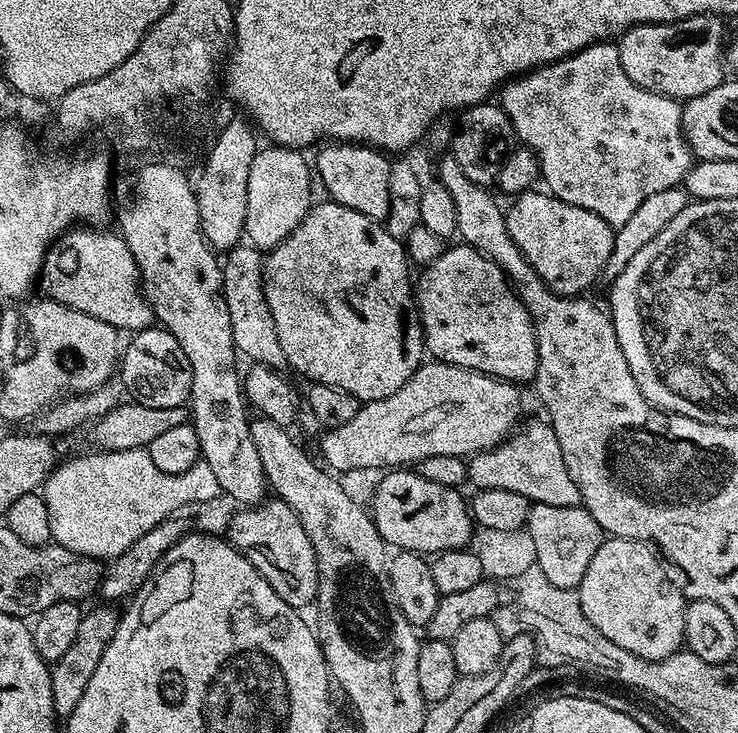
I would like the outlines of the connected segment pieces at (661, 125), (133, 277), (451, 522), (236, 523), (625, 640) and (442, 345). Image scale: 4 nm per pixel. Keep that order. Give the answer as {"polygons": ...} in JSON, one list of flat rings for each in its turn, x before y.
{"polygons":[[[597,42,590,45,589,48,584,48,572,56,568,56,565,60,556,60,552,64,543,64,541,68,533,68,532,71,525,72,523,76,507,81,499,96,498,103,510,118,515,139,523,147,532,149,532,153,538,158,540,180,543,187,562,202,570,202,570,206,582,206,582,210,590,210,594,214,598,214,598,218,602,218,607,224,612,225,613,229,621,228,634,215,634,210,638,210,638,206,642,206,642,202,646,202,646,198,650,198,650,194,658,194,658,190,677,187,683,181,684,175,692,169,694,163,692,147,684,136,684,127,680,125,681,101,671,100,669,96,662,94,654,94,650,90,630,82,630,78,626,78,626,70,622,70,620,50,615,43]],[[88,226,83,230,65,232,58,241,58,247,49,248,44,255,39,287,44,287,49,301,82,310,82,314,90,314,125,333,135,334,153,327,152,307,144,296,140,271,134,262,134,254,130,254,130,246,126,246,124,237,115,231,100,231,104,230]],[[388,470,376,484,370,503,370,515,385,545,393,549,421,554,435,554,468,548,474,521,469,501,460,488,438,486,430,478,422,478,416,470]],[[270,498,258,505,239,509,226,534,229,543,266,578,287,605,302,610,315,601,318,574,314,548,301,520,288,503]],[[604,539,578,589,582,614,614,646,622,646,622,650,647,660,670,658,684,644,686,597,667,571,661,557,649,545,637,540]],[[463,242,457,243,457,248,445,247,444,253,438,257,433,264,427,265,424,272,414,284,414,295,416,298,416,308,420,312,420,325,424,331,424,346,429,353,432,352,437,361,457,364,460,368,472,368,475,372,484,372,487,376,496,376,500,380,509,381,517,386,524,386,524,383,535,381,538,370,538,346,536,345,536,327,532,324,532,316,528,313,528,307,520,300,520,297,512,291,512,285,508,282,503,270,495,264,493,260,483,256,478,250,474,250,470,245]]]}

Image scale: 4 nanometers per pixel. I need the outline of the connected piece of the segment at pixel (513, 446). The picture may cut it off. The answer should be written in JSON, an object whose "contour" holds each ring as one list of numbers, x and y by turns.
{"contour":[[525,419,513,431,508,439,497,444,486,452,477,452,467,461,469,481,476,483,477,489,497,488,498,490,514,490,527,500,546,506,577,506,580,504,578,486,574,486,574,478,570,478,570,470,566,470,566,462,562,462,562,446,558,446,558,434,554,434,547,419]]}

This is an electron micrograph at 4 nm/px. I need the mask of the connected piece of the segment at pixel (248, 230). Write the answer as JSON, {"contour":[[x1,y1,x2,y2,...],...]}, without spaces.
{"contour":[[261,147,250,162,250,178,246,182,246,222,244,236,247,243,267,254,277,248,306,218,311,210,314,172,304,161,305,153,294,148]]}

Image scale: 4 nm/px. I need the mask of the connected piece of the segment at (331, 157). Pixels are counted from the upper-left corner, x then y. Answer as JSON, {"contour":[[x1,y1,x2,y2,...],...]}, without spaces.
{"contour":[[328,142,323,145,324,149,314,160,314,172,324,183,324,188,328,191,327,199,333,204,350,206,350,210,358,210,358,214,366,214,366,218,383,221,388,216,390,210,390,170,392,160,381,149,370,148,367,144,353,144,351,142]]}

